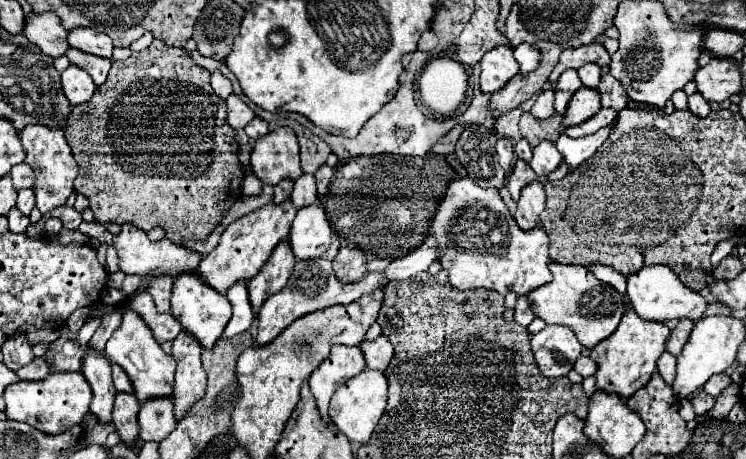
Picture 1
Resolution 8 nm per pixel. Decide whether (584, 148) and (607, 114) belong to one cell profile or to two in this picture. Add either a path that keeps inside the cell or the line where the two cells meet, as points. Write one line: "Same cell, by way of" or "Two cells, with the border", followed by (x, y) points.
Two cells, with the border (563, 131), (570, 138), (580, 139), (584, 136), (595, 134), (604, 126), (613, 124)

